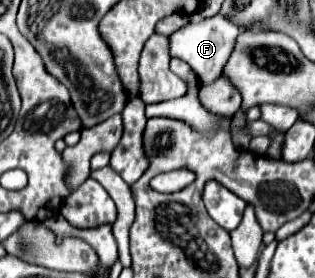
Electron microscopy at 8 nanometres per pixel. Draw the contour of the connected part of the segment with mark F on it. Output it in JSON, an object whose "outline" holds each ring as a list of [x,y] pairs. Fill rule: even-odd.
{"outline":[[[211,17],[203,23],[187,23],[171,35],[171,57],[181,57],[187,61],[195,69],[203,87],[211,85],[215,79],[219,79],[225,61],[229,61],[229,53],[233,53],[233,41],[237,41],[239,33],[241,31],[223,17]]]}

